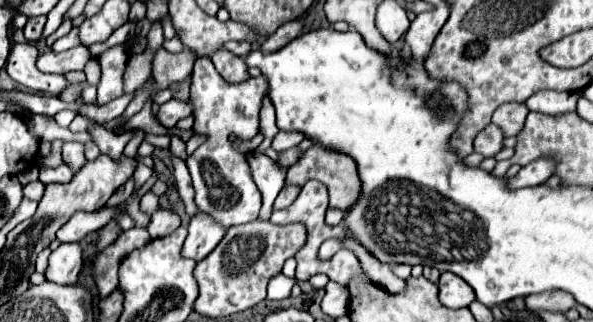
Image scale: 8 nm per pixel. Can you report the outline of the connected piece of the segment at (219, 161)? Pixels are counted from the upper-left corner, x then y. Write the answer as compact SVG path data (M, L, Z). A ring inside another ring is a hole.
M209 56L195 60L191 80L191 104L195 114L193 130L195 134L207 134L207 140L191 154L191 160L187 160L195 188L195 204L225 228L253 222L259 216L261 192L251 178L245 154L231 146L229 134L247 140L259 132L259 110L263 96L267 94L267 80L257 76L243 80L241 84L229 84L215 70Z

